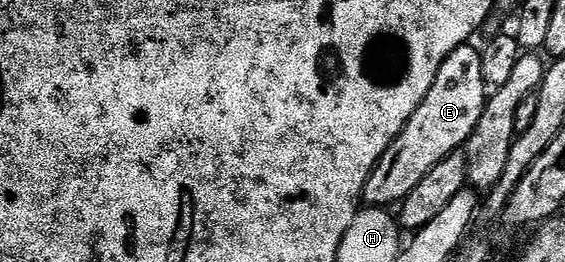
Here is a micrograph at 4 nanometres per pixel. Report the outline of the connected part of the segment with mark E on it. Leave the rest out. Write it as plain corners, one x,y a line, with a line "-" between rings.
474,43
462,44
437,70
437,78
433,86
429,86
429,94
417,106
413,118
403,128
400,136
385,150
379,159
379,165
367,179
362,199
368,205
398,205
449,154
460,151
475,132
477,122
481,122
481,114
487,105
485,78
481,78
481,51
474,48

